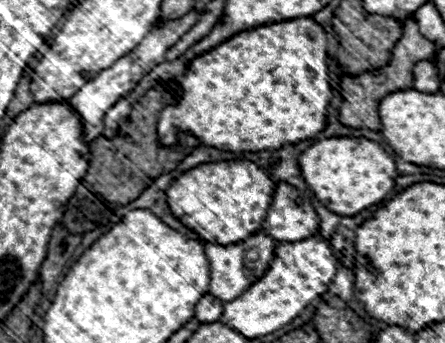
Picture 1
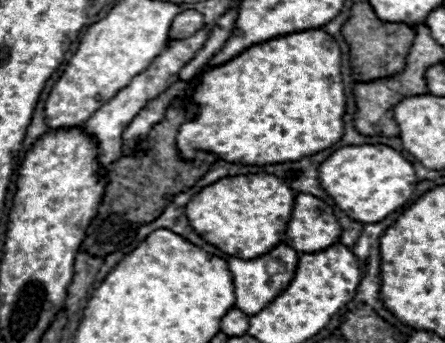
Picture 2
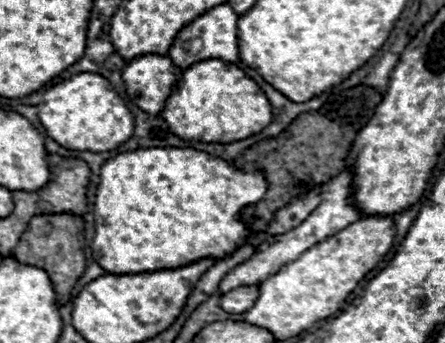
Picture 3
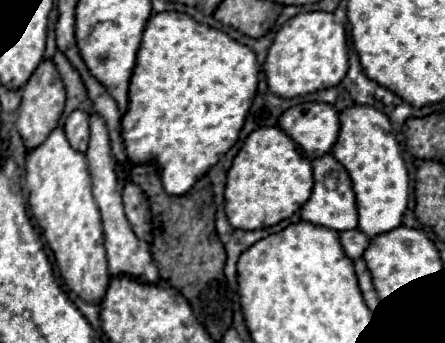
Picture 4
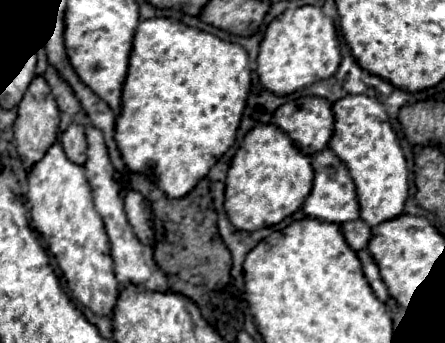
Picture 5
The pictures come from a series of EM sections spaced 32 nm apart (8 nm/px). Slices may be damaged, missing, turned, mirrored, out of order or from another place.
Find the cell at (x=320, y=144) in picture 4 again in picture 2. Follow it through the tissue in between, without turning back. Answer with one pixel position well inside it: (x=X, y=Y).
(x=314, y=228)

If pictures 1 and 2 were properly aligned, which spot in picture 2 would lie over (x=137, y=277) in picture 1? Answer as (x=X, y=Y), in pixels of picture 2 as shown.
(x=163, y=295)

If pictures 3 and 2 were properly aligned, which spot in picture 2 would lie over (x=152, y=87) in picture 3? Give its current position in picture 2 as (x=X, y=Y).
(x=307, y=219)

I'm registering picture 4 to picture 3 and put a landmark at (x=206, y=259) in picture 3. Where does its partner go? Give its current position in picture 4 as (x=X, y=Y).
(x=127, y=111)

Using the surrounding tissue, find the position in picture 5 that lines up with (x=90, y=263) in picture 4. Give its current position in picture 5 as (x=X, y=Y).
(x=97, y=272)

